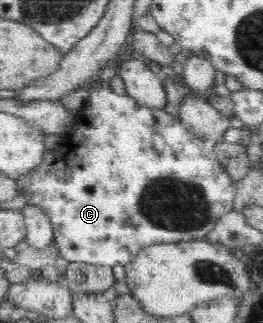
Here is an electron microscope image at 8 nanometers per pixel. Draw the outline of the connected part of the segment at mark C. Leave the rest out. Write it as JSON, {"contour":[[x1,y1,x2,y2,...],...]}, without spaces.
{"contour":[[93,80,89,85,88,105,84,107,83,114,78,114,76,129,69,130,66,136,66,145,59,150,46,150,44,159,40,165,36,165,32,171,20,175,17,180,18,191,24,191,28,204,42,208,54,230,54,242,57,245,59,255,68,262,86,262,98,265,105,265,113,268,115,265,125,266,131,262,135,255,145,247,156,245,156,243,176,243,176,241,192,241,192,239,204,240,213,235,213,229,217,219,221,215,233,210,234,199,236,197,236,186,234,179,213,154,213,146,208,141,200,139,194,135,179,118,174,118,172,114,166,113,164,109,154,109,147,106,139,107,134,98,127,95,118,95,110,90,111,82,100,82]]}

